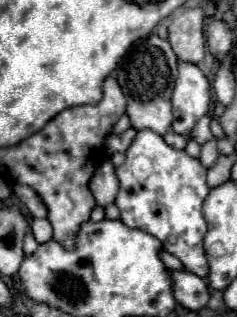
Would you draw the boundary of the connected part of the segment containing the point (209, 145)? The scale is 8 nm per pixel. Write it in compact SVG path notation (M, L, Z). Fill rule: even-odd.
M210 138L208 142L202 144L202 156L204 156L204 158L200 158L200 162L206 164L206 168L210 168L210 166L216 162L218 154L220 154L220 152L218 152L218 148L216 148L216 138Z

